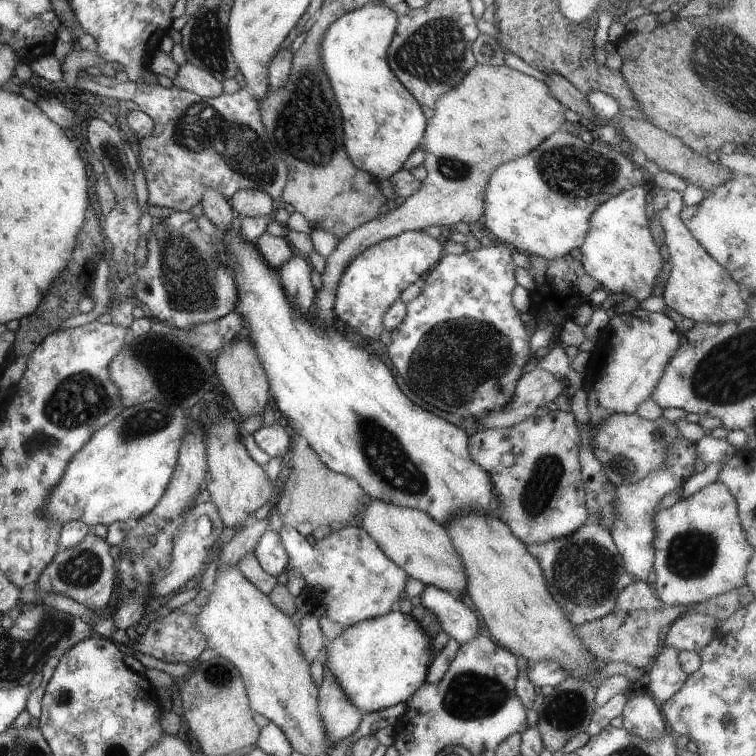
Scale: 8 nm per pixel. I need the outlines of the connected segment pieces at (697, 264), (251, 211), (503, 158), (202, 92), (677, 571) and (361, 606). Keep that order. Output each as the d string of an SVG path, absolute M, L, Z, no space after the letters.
M652 188L647 203L651 204L653 217L663 230L664 244L667 248L669 271L661 295L665 305L683 318L693 323L719 324L736 320L746 313L744 294L738 290L727 272L714 262L702 247L691 237L683 225L680 213L684 204L679 191Z
M252 189L237 190L229 199L236 218L261 217L272 214L273 199L262 191Z
M476 63L455 88L435 100L432 109L433 116L426 122L421 144L417 148L423 152L422 166L426 173L420 183L421 187L393 212L387 212L383 217L368 221L351 230L347 237L340 240L329 257L325 258L321 288L314 292L312 300L315 300L316 306L311 309L313 318L325 328L333 325L334 322L332 319L334 299L339 276L357 254L373 244L395 237L404 231L421 231L425 226L445 229L458 222L475 223L483 213L482 197L491 172L502 163L528 154L552 133L562 130L566 122L563 116L563 106L550 96L543 81L535 80L506 65Z
M186 61L178 68L172 86L197 94L197 97L215 97L223 93L223 86L218 81Z
M714 481L697 490L692 496L679 499L666 510L657 509L654 515L654 530L652 580L657 598L663 606L685 605L690 608L697 602L746 585L746 565L754 549L747 543L739 525L735 500L723 484Z
M287 526L276 534L286 555L285 572L287 575L293 571L299 573L305 583L303 591L308 602L318 614L323 613L327 620L335 624L347 628L385 615L404 592L408 578L406 572L389 560L360 527L331 531L329 536L315 540L313 546Z

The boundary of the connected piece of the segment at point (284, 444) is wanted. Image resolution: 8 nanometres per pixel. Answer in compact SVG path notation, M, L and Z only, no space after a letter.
M281 421L261 426L253 432L255 444L269 459L287 459L290 448L289 429Z

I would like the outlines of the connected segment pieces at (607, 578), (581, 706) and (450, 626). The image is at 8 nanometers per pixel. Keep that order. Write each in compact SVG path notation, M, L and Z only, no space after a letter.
M586 522L562 538L530 543L526 550L538 563L547 592L569 625L583 626L610 614L615 609L618 595L634 583L608 530L597 523Z
M568 677L559 685L553 686L551 694L544 696L543 702L537 708L537 724L543 747L553 753L560 750L573 736L585 731L593 712L595 686L585 680Z
M425 585L420 598L420 606L429 610L437 620L440 630L456 642L464 644L477 633L477 618L463 605L460 598L448 591Z

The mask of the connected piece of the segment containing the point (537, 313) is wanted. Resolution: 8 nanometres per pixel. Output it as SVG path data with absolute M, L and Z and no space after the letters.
M571 253L546 260L542 257L526 254L529 258L527 272L533 280L533 290L529 291L531 306L528 310L533 320L525 324L525 328L534 333L538 325L550 323L555 327L563 327L566 321L573 320L573 310L581 304L589 304L588 297L591 292L602 289L593 278L590 278L583 269L583 266L572 258Z

